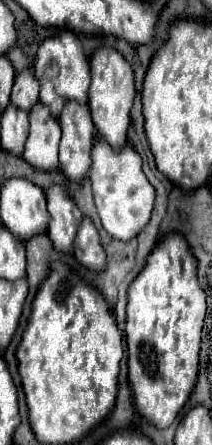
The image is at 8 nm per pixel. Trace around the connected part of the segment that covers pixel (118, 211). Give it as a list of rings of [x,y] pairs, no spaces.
[[[97,138],[91,148],[91,160],[89,180],[101,224],[111,238],[127,242],[149,224],[155,202],[155,188],[141,170],[141,156],[131,144],[125,144],[121,150],[113,150],[103,138]]]

